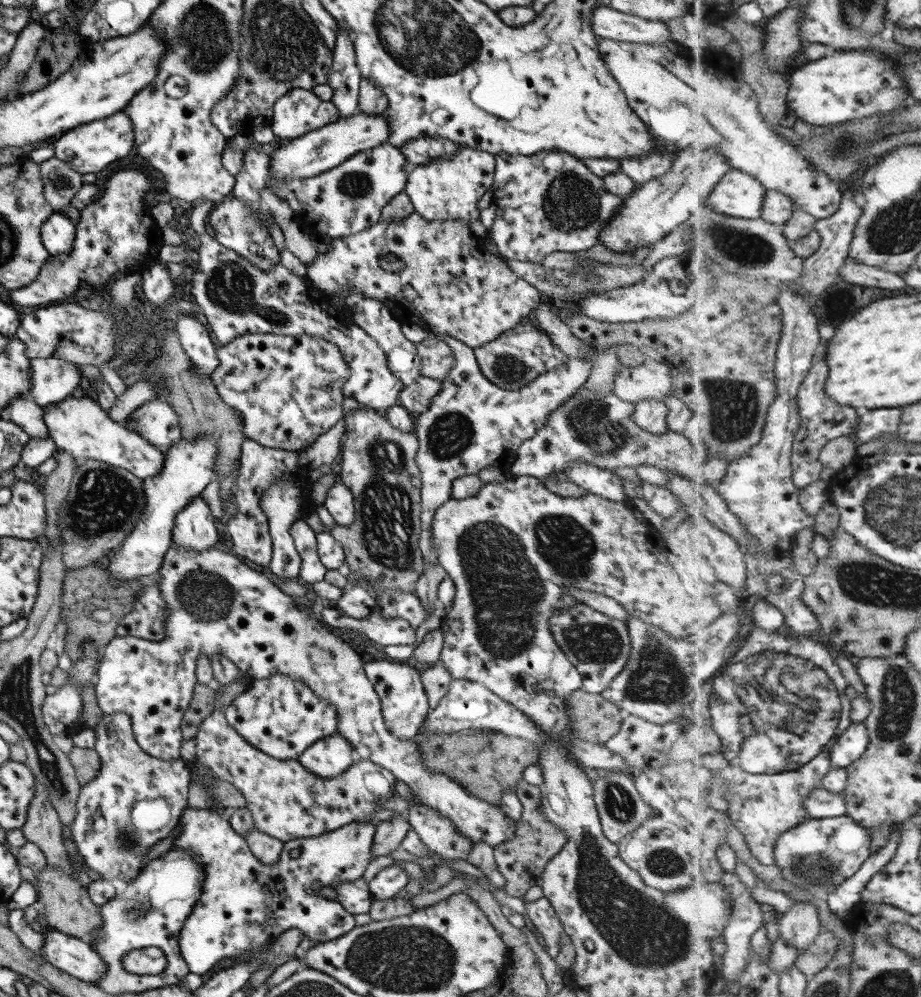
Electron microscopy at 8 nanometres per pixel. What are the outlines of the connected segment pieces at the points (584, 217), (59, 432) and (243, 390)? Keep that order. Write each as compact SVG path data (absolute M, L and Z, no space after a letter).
M501 151L494 154L494 161L492 183L488 188L492 196L490 205L494 209L494 218L491 226L486 228L486 234L501 257L540 263L552 252L587 251L600 243L601 228L605 228L613 214L621 210L624 197L615 196L604 190L602 178L595 176L572 154L563 151L541 151L525 156Z
M75 394L46 405L42 411L42 419L53 444L57 449L74 456L75 459L104 462L115 468L126 470L141 480L157 476L161 470L164 456L166 456L164 450L154 447L134 431L109 419L94 397Z
M241 333L235 340L216 347L217 366L213 369L210 381L215 387L216 393L220 399L230 406L235 412L240 413L241 432L245 439L258 442L261 446L270 449L295 451L309 446L318 436L321 436L329 427L333 426L340 418L342 418L342 402L344 396L341 392L341 386L345 384L348 377L348 370L345 361L341 360L337 346L333 346L331 342L323 340L321 337L311 337L306 334L296 334L295 336L283 336L273 333Z

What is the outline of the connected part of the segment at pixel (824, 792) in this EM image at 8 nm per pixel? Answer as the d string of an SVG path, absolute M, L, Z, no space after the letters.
M825 787L812 790L812 793L804 800L804 805L812 818L833 818L848 814L845 792L832 793Z

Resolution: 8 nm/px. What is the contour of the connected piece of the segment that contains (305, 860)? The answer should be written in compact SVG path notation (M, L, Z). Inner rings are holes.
M185 807L182 810L181 816L179 817L179 835L175 840L172 841L172 848L178 848L179 850L184 850L187 854L192 855L192 859L203 869L203 882L201 885L201 892L198 896L197 902L193 905L189 916L182 922L180 933L178 936L178 947L180 953L182 954L182 959L185 961L185 965L189 970L189 973L203 975L208 970L211 970L219 960L223 958L233 958L233 956L241 956L243 952L245 954L251 954L255 950L259 950L259 945L261 944L272 944L273 941L277 939L279 934L287 930L288 928L297 928L304 938L307 940L318 940L318 942L327 942L338 938L342 934L347 934L349 930L354 927L353 915L349 914L337 901L332 899L327 899L319 895L318 891L324 886L336 885L339 881L349 882L361 877L363 870L367 866L371 858L371 845L373 841L373 833L375 833L376 824L359 824L359 822L350 823L346 826L341 826L340 829L330 831L329 833L324 833L321 835L315 835L313 837L297 838L291 841L283 843L279 858L277 862L273 864L264 864L259 862L252 854L249 852L248 846L244 839L241 839L227 823L227 815L221 815L217 812L213 812L209 808L207 809L192 809L191 807ZM290 850L297 850L298 856L296 858L291 858L289 855Z

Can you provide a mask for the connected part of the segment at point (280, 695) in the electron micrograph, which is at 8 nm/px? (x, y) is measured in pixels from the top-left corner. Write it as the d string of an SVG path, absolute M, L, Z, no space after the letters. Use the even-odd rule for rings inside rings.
M287 674L250 678L246 690L221 711L239 737L279 761L296 760L313 742L333 734L337 728L335 707L313 695L301 680Z

